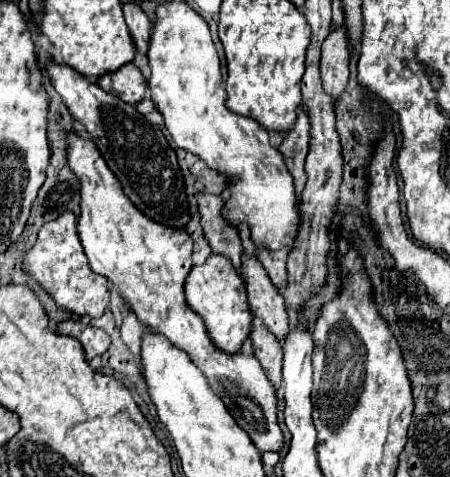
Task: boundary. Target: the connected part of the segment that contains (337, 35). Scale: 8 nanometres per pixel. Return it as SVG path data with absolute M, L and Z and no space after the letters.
M333 30L323 46L321 46L321 82L325 94L329 94L335 102L347 88L349 80L349 42L347 30Z

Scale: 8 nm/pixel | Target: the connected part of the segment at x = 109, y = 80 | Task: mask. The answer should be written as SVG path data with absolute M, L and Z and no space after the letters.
M133 62L121 66L113 74L103 74L97 84L127 104L137 104L145 96L145 78Z

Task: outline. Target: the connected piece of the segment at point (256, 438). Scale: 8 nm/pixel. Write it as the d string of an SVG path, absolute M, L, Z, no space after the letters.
M67 132L67 166L81 182L79 238L89 258L89 266L119 286L121 296L131 304L137 318L163 334L173 346L185 350L191 362L205 374L211 390L225 402L235 422L251 436L259 452L279 452L283 434L277 424L277 398L255 356L225 354L217 350L205 330L203 320L187 306L183 282L193 266L193 240L185 230L153 222L121 190L119 180L109 170L97 146L79 132Z

